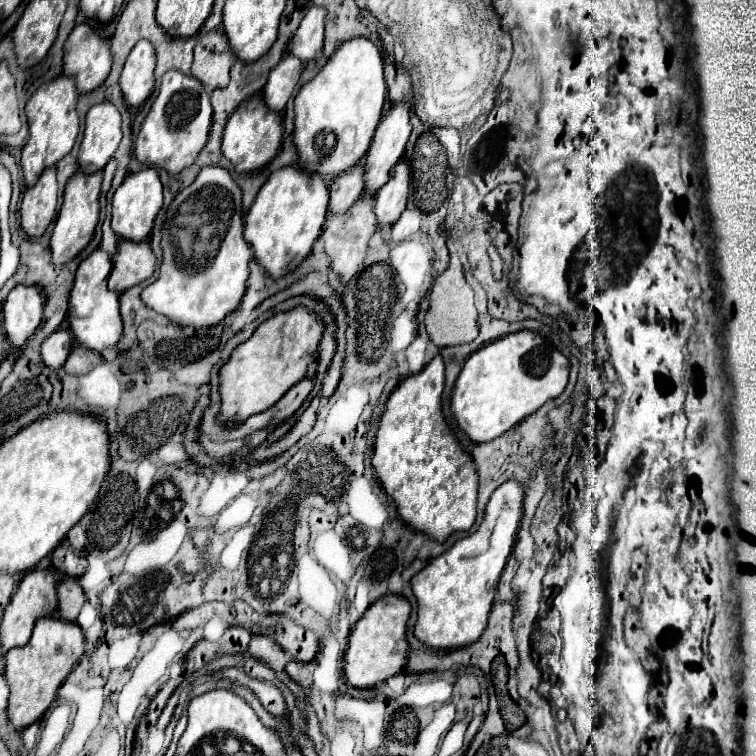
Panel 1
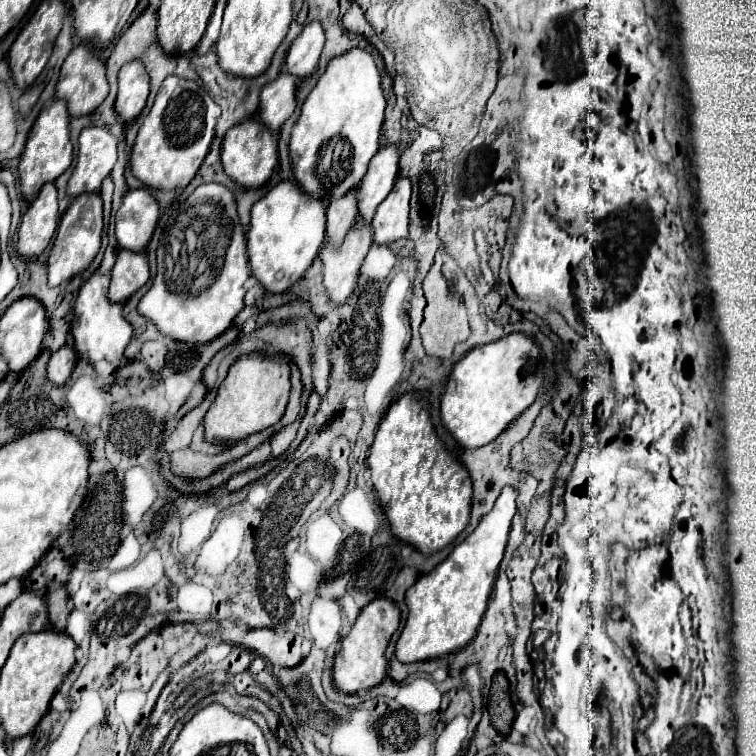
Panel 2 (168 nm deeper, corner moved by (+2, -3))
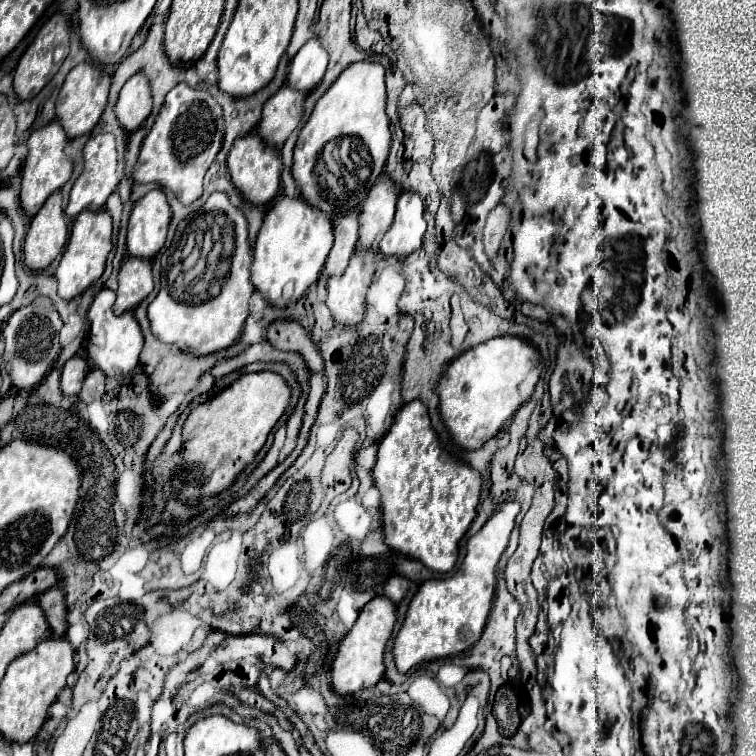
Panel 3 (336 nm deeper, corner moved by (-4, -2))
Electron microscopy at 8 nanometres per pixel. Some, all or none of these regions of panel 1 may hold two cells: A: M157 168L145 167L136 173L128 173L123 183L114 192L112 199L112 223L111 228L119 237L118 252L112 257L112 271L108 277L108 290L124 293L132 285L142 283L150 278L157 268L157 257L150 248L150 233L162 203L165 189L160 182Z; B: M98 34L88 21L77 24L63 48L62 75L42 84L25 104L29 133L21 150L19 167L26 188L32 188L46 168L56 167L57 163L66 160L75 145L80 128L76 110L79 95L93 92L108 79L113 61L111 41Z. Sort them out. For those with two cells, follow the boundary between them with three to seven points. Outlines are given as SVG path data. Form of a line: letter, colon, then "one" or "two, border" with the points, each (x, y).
A: two, border (120, 240), (134, 241), (148, 240)
B: two, border (62, 75), (70, 76), (74, 80), (75, 89), (79, 94)

